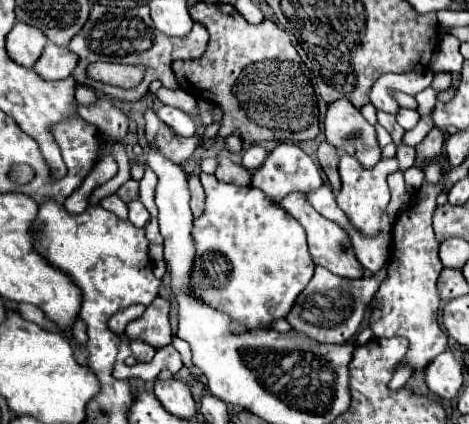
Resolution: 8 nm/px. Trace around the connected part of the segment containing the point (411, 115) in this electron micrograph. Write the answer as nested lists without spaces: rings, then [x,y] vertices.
[[[400,109],[398,115],[396,115],[396,119],[398,119],[398,123],[400,123],[404,129],[412,129],[412,127],[420,121],[420,115],[418,115],[418,111],[414,111],[414,109]]]

